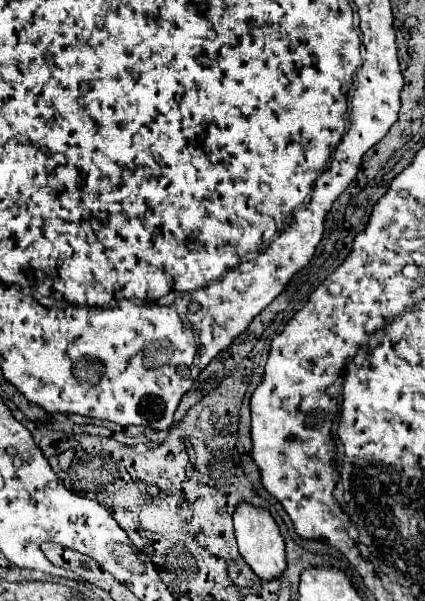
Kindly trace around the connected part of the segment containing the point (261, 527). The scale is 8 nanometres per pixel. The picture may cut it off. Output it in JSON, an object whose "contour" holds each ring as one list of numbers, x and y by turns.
{"contour":[[246,501,236,505,236,511,232,517,234,517,236,541,238,541,238,549,240,549,242,559,264,581,280,577,282,571,286,569,286,555,284,555,284,539,280,537,280,529,278,529,274,517,266,509,256,507,252,503,246,503]]}

